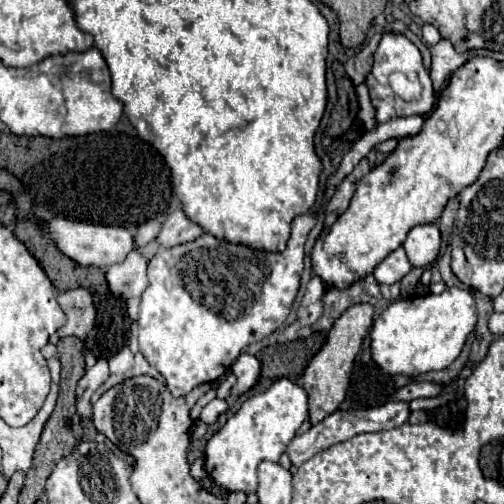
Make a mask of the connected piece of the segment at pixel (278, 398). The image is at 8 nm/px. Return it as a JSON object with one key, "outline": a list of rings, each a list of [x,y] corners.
{"outline":[[[280,378],[270,390],[248,398],[238,412],[228,416],[218,432],[204,446],[204,470],[228,492],[256,492],[256,468],[262,460],[278,462],[288,442],[308,418],[308,394],[296,382]]]}

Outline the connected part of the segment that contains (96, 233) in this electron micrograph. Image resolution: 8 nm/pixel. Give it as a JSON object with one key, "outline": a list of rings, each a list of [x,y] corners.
{"outline":[[[52,218],[44,222],[44,230],[50,232],[56,246],[72,260],[76,260],[82,266],[100,266],[108,268],[110,264],[122,262],[128,252],[134,250],[134,236],[122,226],[102,226],[102,224],[90,224],[87,222],[72,222],[68,218]]]}

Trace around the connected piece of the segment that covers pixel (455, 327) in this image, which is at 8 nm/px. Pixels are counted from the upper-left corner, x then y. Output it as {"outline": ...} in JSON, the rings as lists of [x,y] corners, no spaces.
{"outline":[[[450,286],[442,294],[426,294],[416,298],[400,298],[392,302],[372,326],[372,360],[388,374],[410,374],[420,376],[432,370],[448,368],[466,344],[468,334],[476,328],[476,302],[464,288]]]}

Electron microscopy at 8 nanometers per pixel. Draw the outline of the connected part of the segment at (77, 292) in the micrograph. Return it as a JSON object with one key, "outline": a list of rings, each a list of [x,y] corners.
{"outline":[[[74,288],[74,290],[60,292],[58,304],[62,306],[68,320],[60,330],[56,330],[50,336],[50,342],[56,344],[58,338],[64,338],[64,336],[86,338],[92,332],[94,318],[96,318],[96,310],[94,310],[90,292],[86,288]]]}

